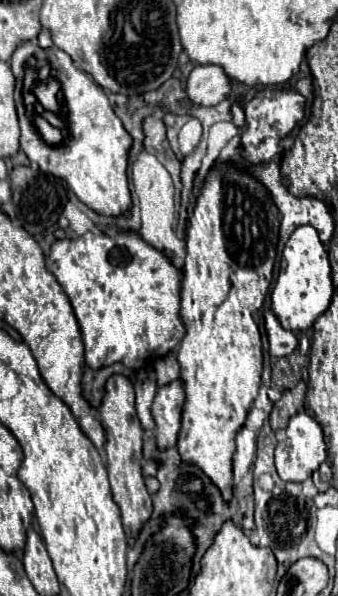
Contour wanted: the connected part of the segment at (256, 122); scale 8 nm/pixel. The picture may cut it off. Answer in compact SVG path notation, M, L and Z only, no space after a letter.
M264 90L264 92L256 94L250 102L246 102L244 110L246 110L246 130L242 134L244 156L252 162L268 162L268 160L284 154L280 140L302 120L304 98L298 92Z

